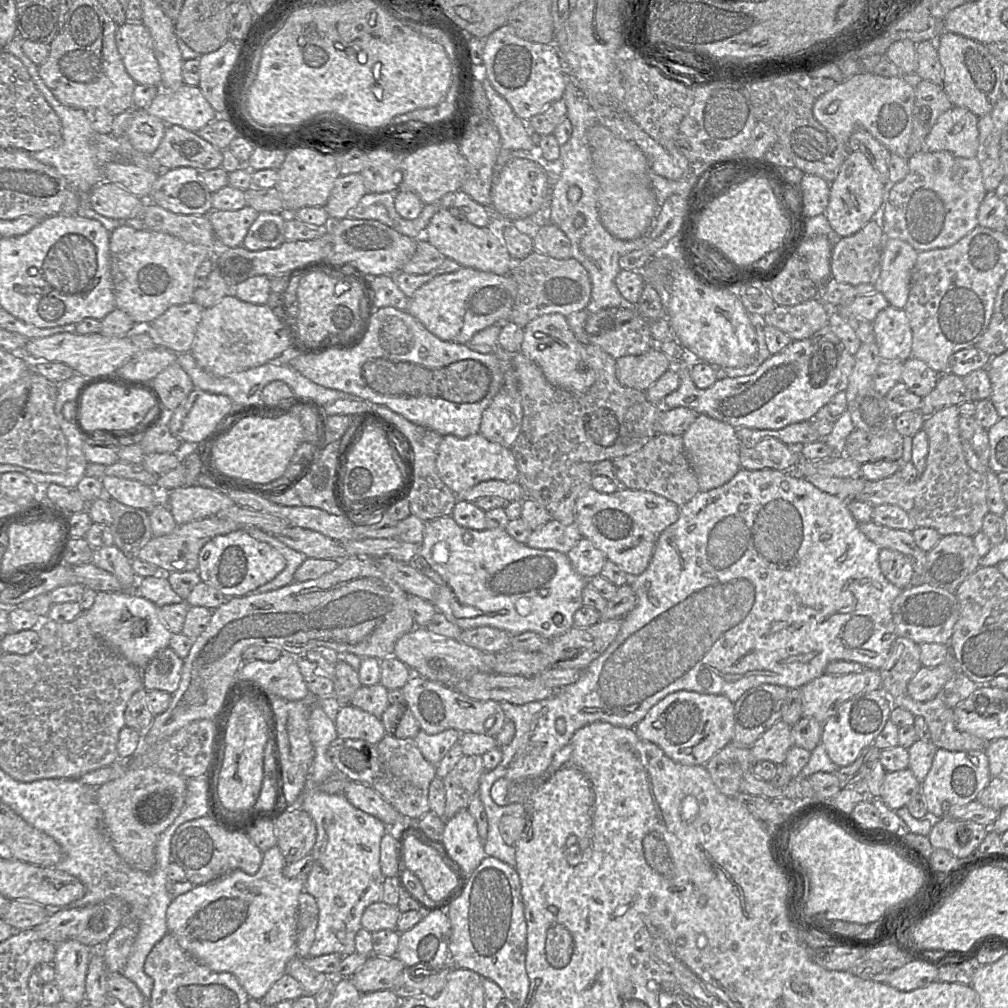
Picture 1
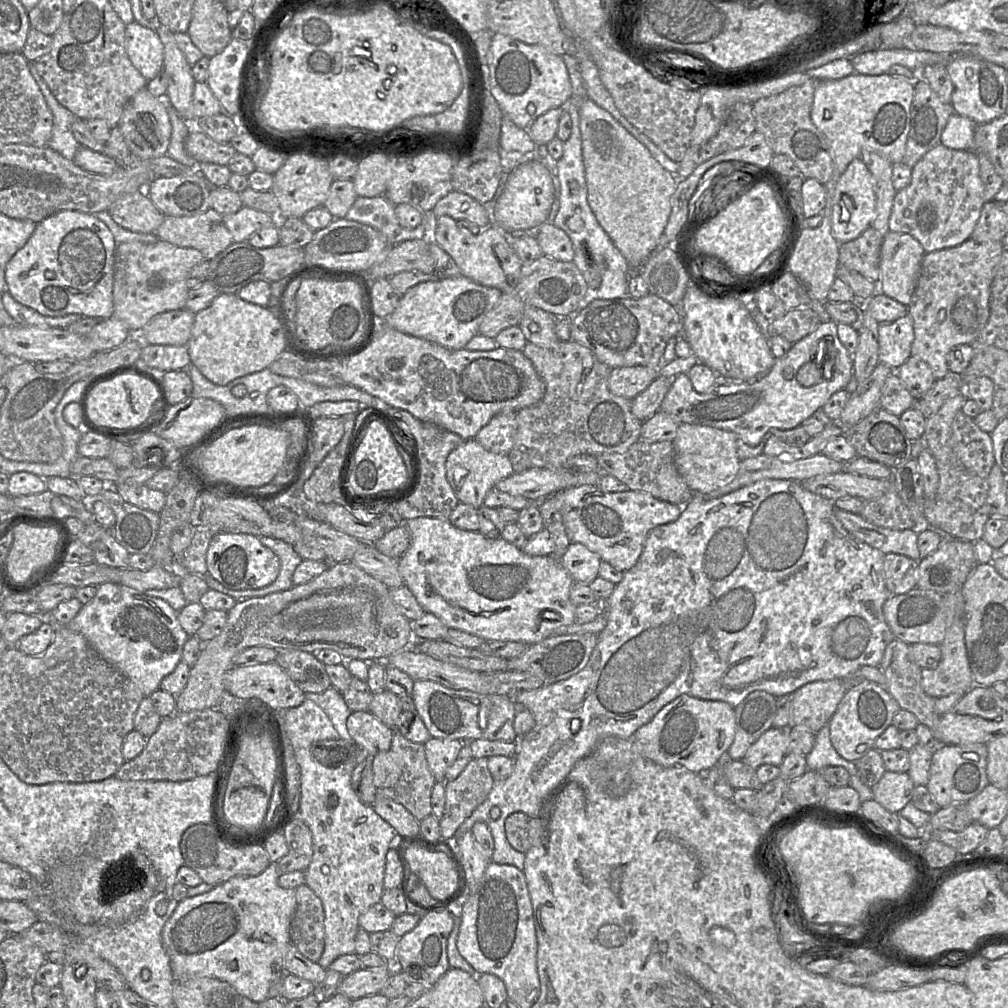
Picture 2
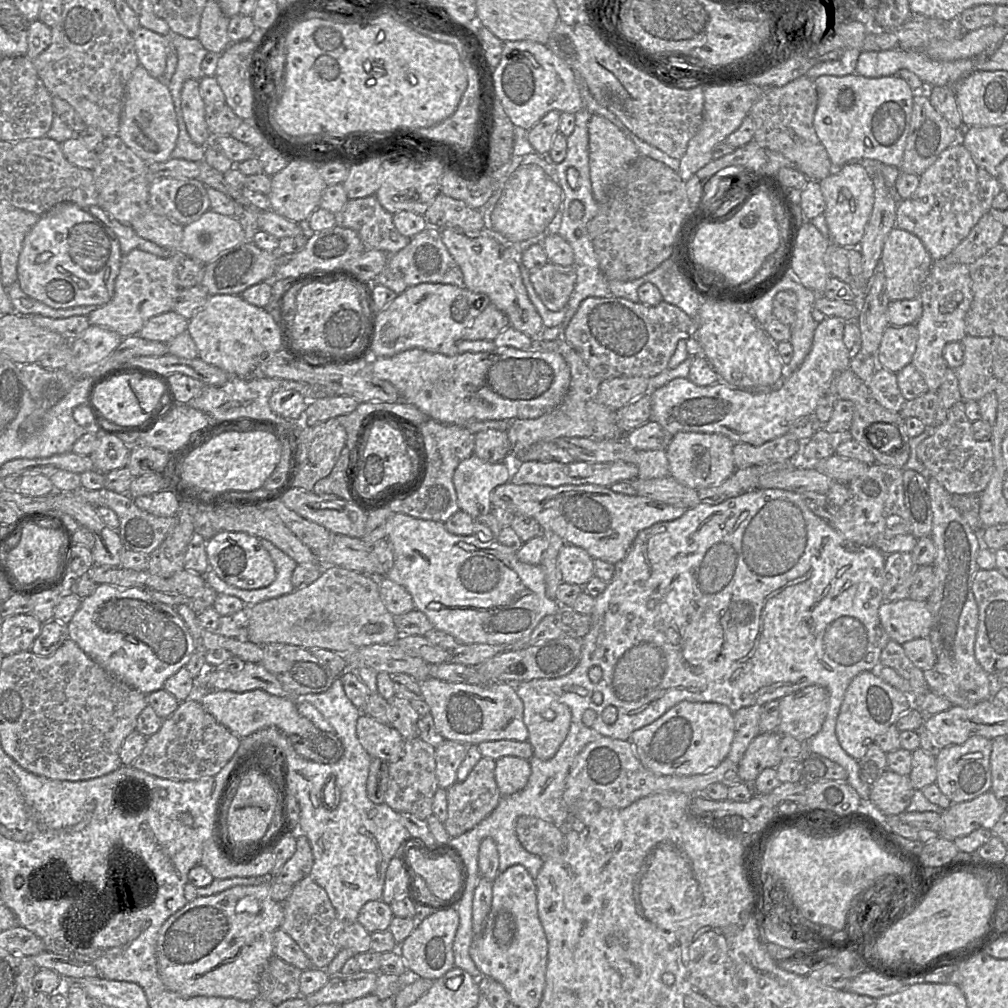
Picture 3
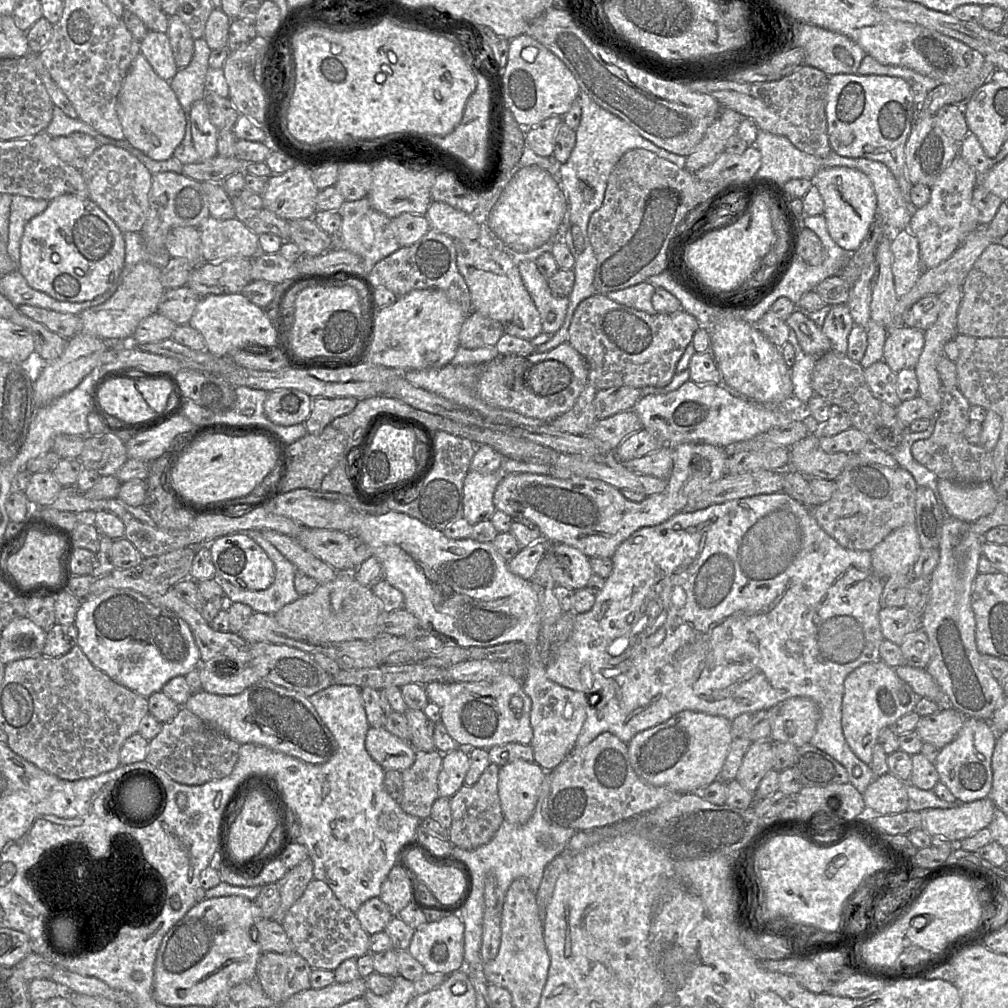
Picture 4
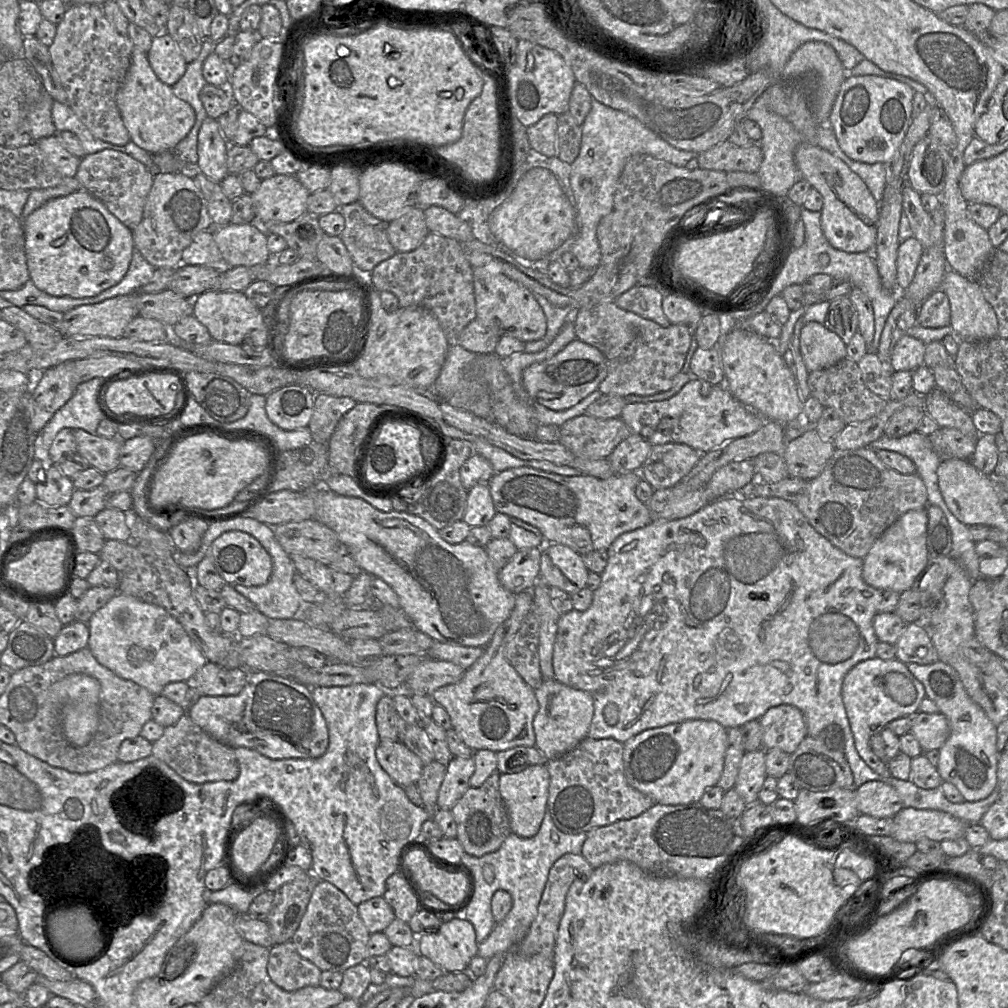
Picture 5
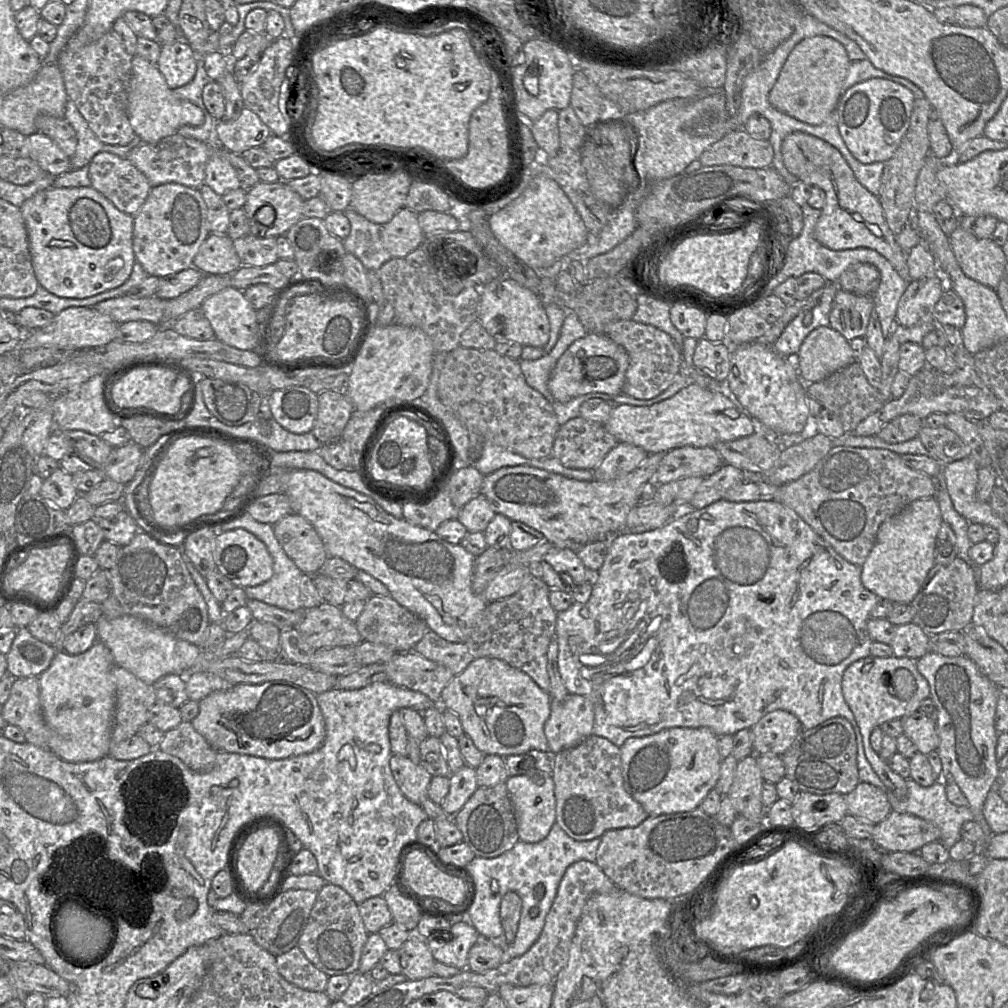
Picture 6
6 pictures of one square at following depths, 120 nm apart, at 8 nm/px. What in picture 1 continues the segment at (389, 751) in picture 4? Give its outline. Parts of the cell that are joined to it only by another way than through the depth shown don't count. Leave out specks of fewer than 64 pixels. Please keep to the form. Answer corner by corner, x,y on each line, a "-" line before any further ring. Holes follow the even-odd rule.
342,704
334,723
338,737
364,740
373,745
387,734
379,717
350,704

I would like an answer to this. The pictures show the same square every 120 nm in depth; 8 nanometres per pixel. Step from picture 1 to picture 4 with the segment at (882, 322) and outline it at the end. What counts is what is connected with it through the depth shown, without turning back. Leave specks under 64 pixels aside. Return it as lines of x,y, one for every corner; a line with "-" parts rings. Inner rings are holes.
907,326
887,329
883,361
895,373
902,369
914,369
923,350
924,332

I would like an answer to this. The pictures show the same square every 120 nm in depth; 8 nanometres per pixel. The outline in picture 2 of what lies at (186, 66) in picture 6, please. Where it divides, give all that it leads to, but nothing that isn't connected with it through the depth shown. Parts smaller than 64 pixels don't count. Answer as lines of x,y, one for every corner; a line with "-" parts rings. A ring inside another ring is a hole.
136,21
127,24
125,45
132,64
147,81
163,70
164,47
155,29

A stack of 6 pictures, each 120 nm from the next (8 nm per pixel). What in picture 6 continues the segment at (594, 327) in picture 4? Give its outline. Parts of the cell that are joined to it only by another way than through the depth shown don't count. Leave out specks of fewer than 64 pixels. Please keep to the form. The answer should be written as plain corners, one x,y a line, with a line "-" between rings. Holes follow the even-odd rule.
633,319
607,323
601,333
608,336
627,353
629,365
622,393
636,399
651,399
665,391
673,382
683,361
681,348
672,337
655,326

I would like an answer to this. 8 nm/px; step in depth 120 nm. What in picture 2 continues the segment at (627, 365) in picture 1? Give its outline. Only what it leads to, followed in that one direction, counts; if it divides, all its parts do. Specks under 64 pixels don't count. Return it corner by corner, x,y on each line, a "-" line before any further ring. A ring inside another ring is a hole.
631,366
614,368
608,381
610,392
632,400
659,376
659,368

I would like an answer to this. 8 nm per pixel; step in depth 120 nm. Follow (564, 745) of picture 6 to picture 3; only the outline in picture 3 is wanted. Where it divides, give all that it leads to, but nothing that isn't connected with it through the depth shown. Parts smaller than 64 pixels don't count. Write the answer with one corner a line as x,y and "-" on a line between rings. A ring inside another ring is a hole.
521,682
515,690
524,705
523,721
528,729
528,742
533,754
541,760
549,760
555,756
570,729
572,714
569,707
556,700
550,694
540,693
528,682

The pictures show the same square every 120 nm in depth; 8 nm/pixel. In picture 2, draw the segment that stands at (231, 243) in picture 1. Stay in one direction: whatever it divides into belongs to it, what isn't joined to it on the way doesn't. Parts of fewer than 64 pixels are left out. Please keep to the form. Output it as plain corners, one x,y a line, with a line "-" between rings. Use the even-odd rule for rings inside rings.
243,206
234,214
223,215
223,223
230,232
233,243
240,243
263,228
277,225
277,216

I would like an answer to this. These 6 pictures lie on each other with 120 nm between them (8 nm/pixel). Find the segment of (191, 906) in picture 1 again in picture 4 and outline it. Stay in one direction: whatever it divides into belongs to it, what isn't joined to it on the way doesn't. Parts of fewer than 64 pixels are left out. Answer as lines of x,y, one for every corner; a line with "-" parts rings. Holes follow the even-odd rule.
222,896
204,899
197,902
186,914
180,919
163,937
161,945
157,952
155,962
155,974
154,974
154,985
153,985
153,997
154,999
166,1006
201,1006
201,1007
214,1007
220,999
225,996
230,989
234,986
249,981
256,977
256,971
258,962
263,954
262,949
257,941
255,924
261,918
261,910
255,904
254,901
249,900
244,896

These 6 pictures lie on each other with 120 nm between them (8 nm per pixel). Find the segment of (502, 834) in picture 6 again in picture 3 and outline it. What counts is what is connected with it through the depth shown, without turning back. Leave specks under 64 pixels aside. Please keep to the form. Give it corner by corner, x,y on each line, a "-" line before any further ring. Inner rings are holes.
482,757
463,782
447,789
447,819
443,824
450,838
471,830
497,807
501,795
495,780
495,766
495,760

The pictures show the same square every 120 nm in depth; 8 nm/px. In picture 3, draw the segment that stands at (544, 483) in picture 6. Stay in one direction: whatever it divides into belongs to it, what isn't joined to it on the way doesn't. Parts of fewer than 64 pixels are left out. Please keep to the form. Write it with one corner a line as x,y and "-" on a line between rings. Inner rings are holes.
678,432
666,448
670,476
689,488
716,486
728,479
736,470
733,446
734,442
723,434
-
510,481
497,486
490,495
492,508
502,508
515,516
535,519
542,530
550,530
560,536
565,544
586,550
593,559
616,564
621,561
638,533
663,521
681,517
686,509
650,498
615,493
609,487
599,485
563,485
559,487
534,484
516,485

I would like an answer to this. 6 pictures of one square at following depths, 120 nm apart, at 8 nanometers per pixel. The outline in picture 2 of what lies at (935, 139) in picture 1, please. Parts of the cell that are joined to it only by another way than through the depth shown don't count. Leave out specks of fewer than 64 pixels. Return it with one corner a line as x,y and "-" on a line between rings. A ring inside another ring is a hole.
953,113
943,129
940,144
955,150
973,150
976,124
969,118

